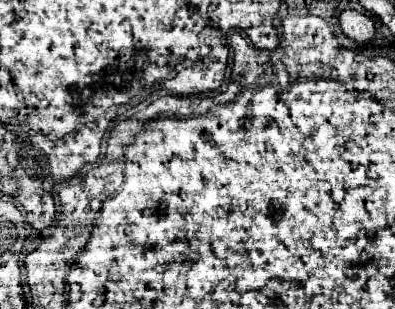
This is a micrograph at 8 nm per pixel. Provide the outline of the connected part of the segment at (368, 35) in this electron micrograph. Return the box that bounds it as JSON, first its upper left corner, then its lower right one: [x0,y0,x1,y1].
[339,9,375,43]

